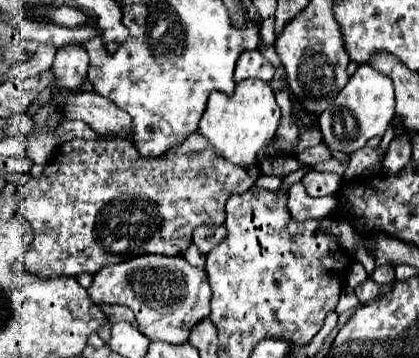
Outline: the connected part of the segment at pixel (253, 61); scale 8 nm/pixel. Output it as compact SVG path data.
M250 50L250 52L242 52L238 62L236 62L236 72L234 72L234 80L246 80L246 78L260 78L264 82L272 82L274 78L274 66L258 52L258 50Z

